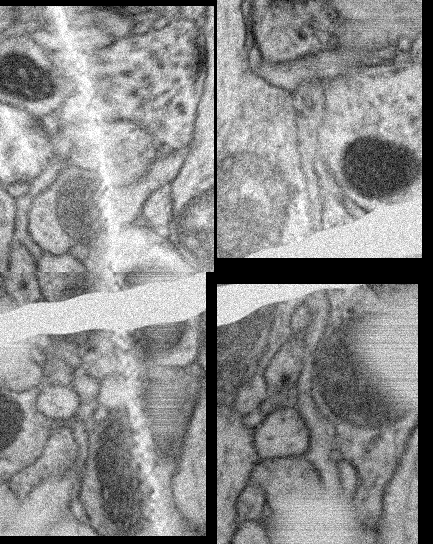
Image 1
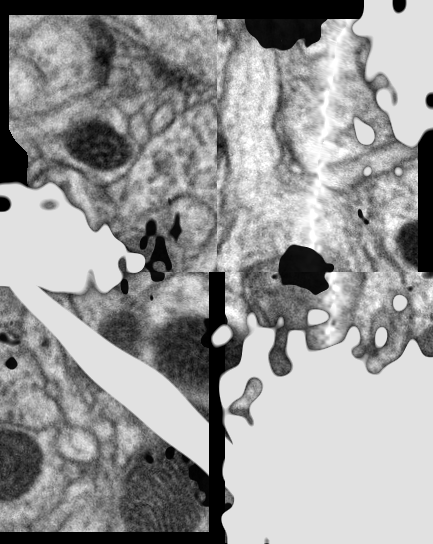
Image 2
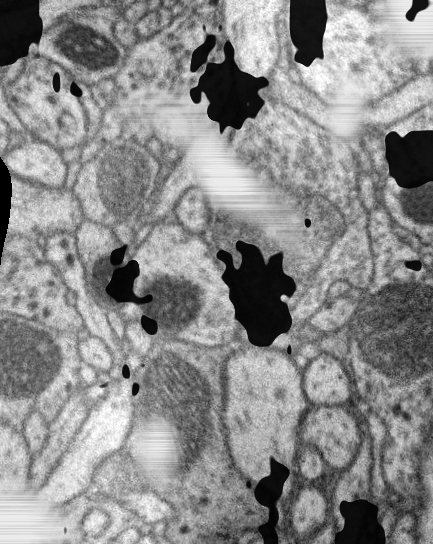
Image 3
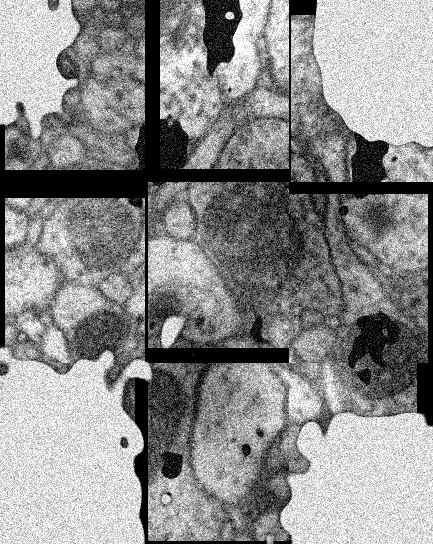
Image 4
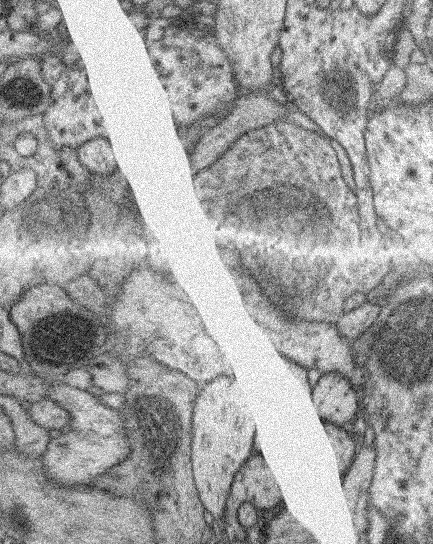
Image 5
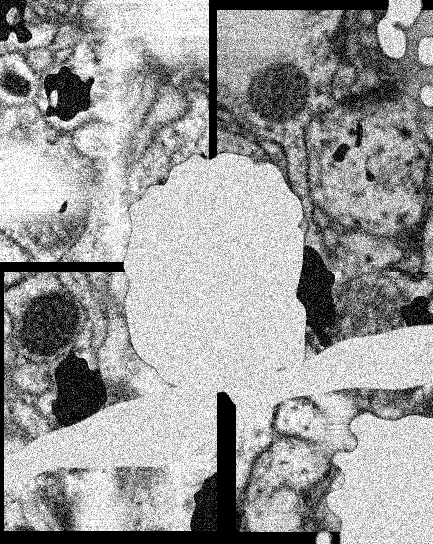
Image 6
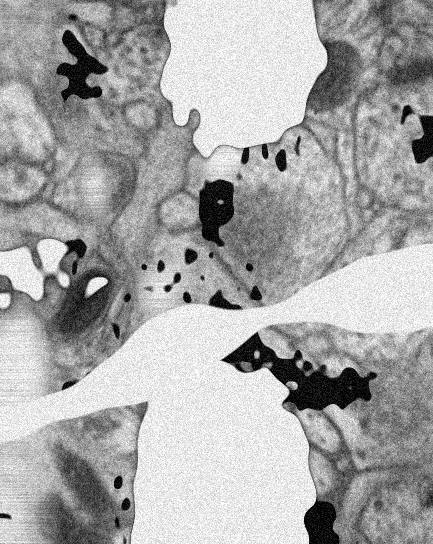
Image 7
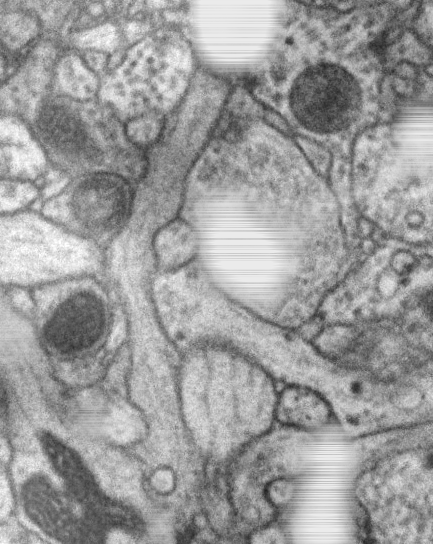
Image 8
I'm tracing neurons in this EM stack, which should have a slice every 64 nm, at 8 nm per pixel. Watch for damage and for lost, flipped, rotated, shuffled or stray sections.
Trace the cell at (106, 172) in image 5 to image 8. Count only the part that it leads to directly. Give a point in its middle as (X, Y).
(147, 128)

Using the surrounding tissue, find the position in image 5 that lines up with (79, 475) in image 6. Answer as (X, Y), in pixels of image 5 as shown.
(76, 443)

